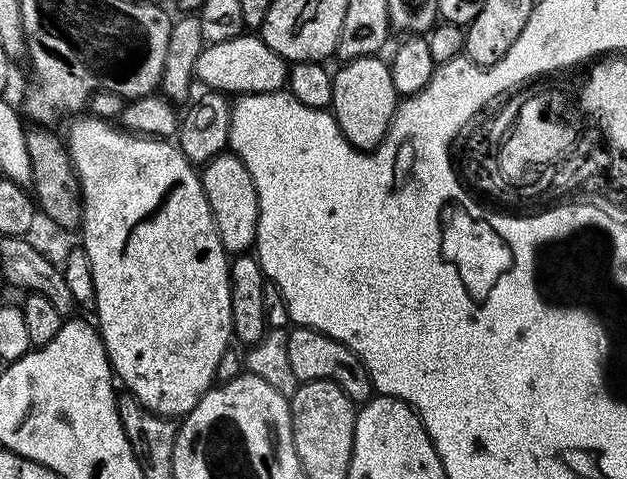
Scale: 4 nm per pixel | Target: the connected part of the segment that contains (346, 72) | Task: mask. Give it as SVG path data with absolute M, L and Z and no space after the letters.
M380 56L360 57L354 61L344 62L338 73L332 74L333 78L333 104L331 112L341 133L351 142L355 148L362 151L371 151L387 135L387 131L393 122L393 116L397 113L399 94L395 91L395 83L391 83L391 71Z

